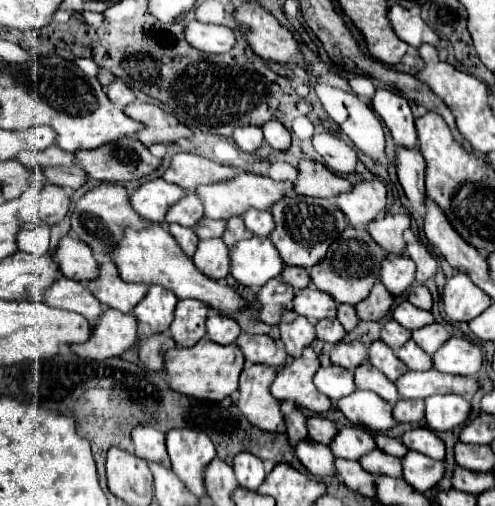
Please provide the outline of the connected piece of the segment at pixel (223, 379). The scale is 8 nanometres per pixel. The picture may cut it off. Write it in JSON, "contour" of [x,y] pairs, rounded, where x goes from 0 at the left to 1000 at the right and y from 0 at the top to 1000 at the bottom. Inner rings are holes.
{"contour":[[[406,668],[386,688],[354,688],[333,700],[333,739],[341,743],[341,759],[354,775],[398,787],[398,791],[426,791],[446,794],[451,787],[467,783],[479,771],[483,739],[491,731],[491,696],[479,680],[446,684],[418,668]]]}

